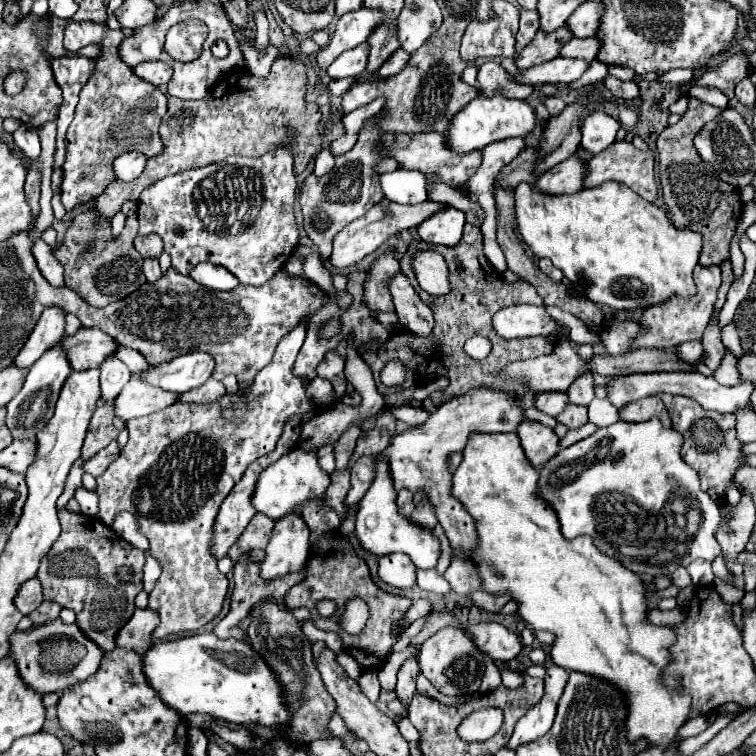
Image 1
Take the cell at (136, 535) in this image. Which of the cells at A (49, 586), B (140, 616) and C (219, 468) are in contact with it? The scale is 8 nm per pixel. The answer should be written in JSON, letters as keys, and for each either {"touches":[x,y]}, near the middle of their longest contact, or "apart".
{"A":{"touches":[126,542]},"B":"apart","C":{"touches":[138,523]}}

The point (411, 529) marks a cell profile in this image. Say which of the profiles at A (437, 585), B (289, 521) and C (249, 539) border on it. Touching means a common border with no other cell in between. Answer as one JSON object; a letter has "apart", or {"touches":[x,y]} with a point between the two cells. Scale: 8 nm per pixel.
{"A":{"touches":[425,569]},"B":"apart","C":"apart"}

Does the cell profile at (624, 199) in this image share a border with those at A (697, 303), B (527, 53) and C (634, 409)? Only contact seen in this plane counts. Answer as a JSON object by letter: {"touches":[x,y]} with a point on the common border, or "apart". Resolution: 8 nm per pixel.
{"A":{"touches":[679,294]},"B":"apart","C":"apart"}

